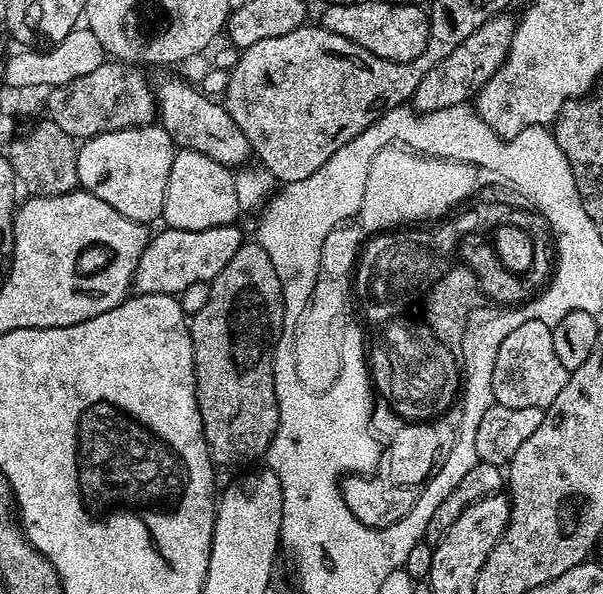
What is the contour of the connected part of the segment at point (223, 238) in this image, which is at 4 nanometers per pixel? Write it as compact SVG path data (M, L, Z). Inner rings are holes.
M238 224L204 228L203 230L171 230L162 228L162 231L151 237L150 243L144 248L144 256L140 256L140 264L134 273L133 289L139 294L173 294L181 296L184 288L201 282L213 282L216 275L224 272L224 264L236 256L244 241L242 230Z

